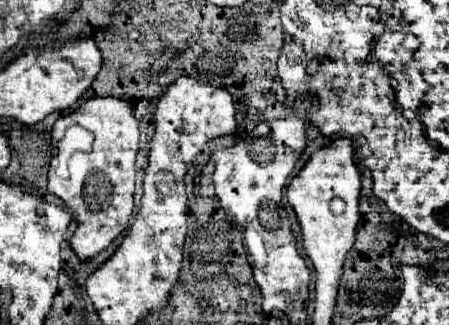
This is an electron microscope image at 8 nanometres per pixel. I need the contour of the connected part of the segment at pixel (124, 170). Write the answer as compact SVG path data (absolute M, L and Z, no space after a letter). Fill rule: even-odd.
M95 97L85 103L71 115L59 117L53 125L51 135L63 135L67 127L71 125L81 125L89 129L95 139L93 139L93 151L89 153L77 153L69 159L65 171L57 171L57 159L51 159L49 163L49 193L55 193L65 201L65 205L75 213L77 219L77 229L75 235L71 237L71 247L77 253L79 259L91 259L93 255L101 253L109 243L125 229L131 213L133 213L133 191L135 191L135 155L139 151L139 121L131 113L131 105L123 99L115 97Z

